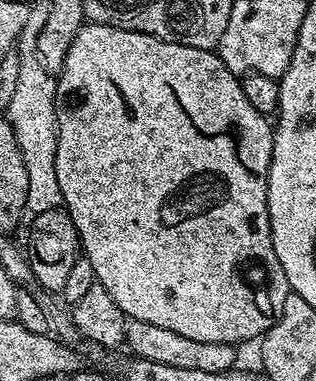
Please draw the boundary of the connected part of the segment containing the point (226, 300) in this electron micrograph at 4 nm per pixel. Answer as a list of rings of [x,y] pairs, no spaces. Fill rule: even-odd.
[[[83,23],[81,30],[76,34],[72,46],[66,55],[66,61],[62,67],[58,81],[58,141],[56,142],[56,179],[60,181],[60,194],[64,210],[72,218],[72,222],[78,231],[80,248],[92,262],[94,279],[108,294],[112,294],[112,302],[120,306],[122,313],[132,320],[140,322],[152,322],[152,326],[164,326],[164,330],[176,330],[176,334],[184,334],[184,338],[192,338],[192,342],[220,342],[221,344],[241,345],[241,340],[254,340],[265,336],[266,332],[280,318],[284,310],[284,298],[291,296],[290,283],[284,274],[284,266],[280,266],[280,258],[276,258],[276,250],[272,246],[272,230],[270,229],[270,215],[266,205],[266,190],[270,178],[270,159],[274,149],[274,130],[271,121],[255,110],[248,98],[244,98],[242,81],[235,73],[229,72],[224,62],[218,56],[217,51],[209,48],[193,48],[183,44],[169,44],[158,36],[149,36],[143,32],[133,32],[123,28],[113,28],[107,24]]]

